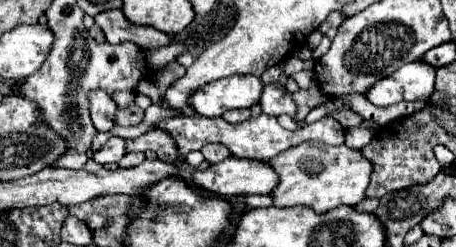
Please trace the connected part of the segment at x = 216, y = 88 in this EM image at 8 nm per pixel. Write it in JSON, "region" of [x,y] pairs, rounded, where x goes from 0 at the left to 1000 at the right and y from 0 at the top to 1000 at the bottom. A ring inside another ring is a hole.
{"region":[[[513,304],[478,320],[439,352],[421,393],[417,425],[443,474],[482,474],[500,441],[553,433],[570,409],[579,336],[561,304]]]}

